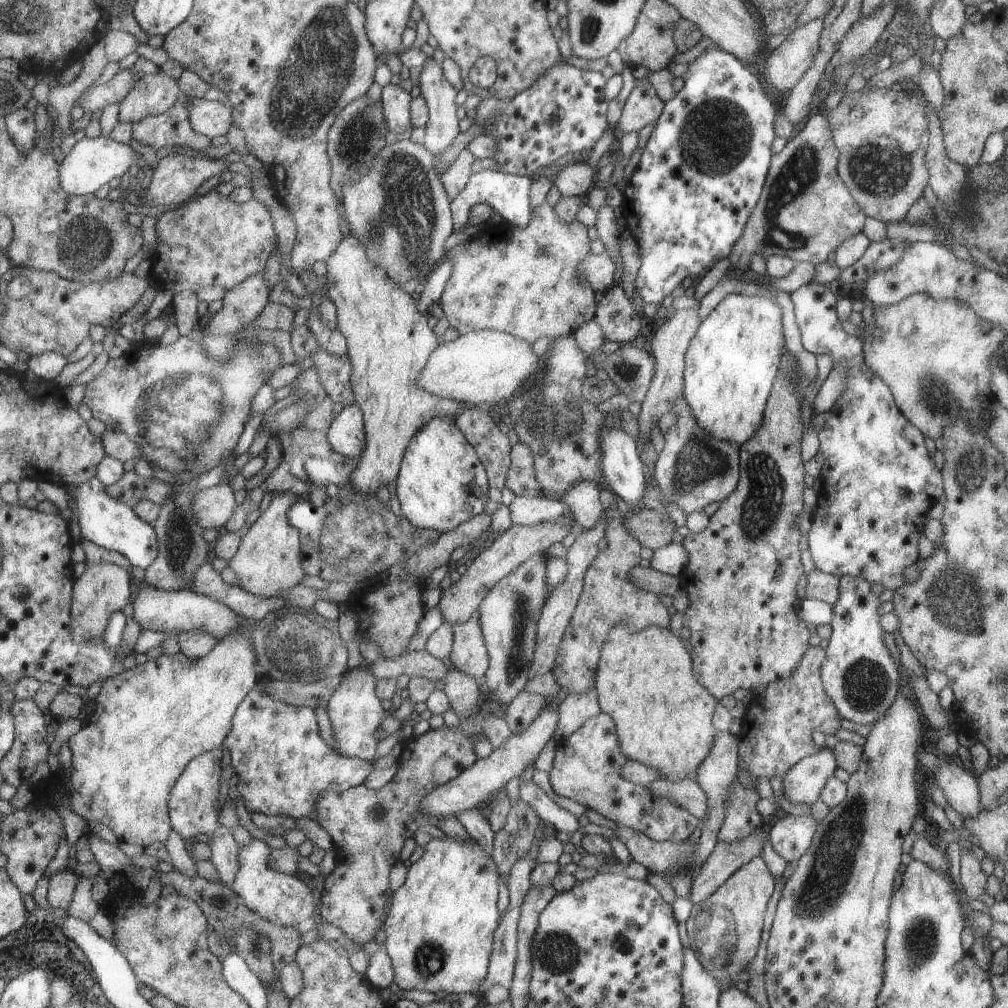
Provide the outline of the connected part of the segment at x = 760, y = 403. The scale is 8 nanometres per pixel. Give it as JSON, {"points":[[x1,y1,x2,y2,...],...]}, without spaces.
{"points":[[728,294,704,318,685,354,683,398,690,406,696,424,710,436,739,446,761,428,765,406,774,386,778,364,784,350,782,310,772,299,762,296]]}

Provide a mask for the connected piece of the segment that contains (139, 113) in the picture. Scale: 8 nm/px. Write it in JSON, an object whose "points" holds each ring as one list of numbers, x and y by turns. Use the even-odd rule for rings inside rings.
{"points":[[162,72,139,78,120,103,119,122,134,124,146,116,164,114,182,95,177,80]]}

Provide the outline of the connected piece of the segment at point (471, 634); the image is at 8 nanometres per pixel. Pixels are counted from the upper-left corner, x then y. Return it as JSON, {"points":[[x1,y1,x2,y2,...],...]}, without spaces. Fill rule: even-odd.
{"points":[[478,616,453,626,453,645,449,658,460,672,483,681,489,668,489,653]]}

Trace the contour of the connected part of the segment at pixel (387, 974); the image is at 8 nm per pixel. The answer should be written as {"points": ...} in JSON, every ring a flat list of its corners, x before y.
{"points":[[374,940,374,942,366,942,359,950,369,956,368,970,363,974,367,982,375,988,388,988,394,982,394,966,389,954,386,953,385,945,380,945]]}

